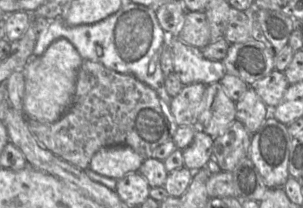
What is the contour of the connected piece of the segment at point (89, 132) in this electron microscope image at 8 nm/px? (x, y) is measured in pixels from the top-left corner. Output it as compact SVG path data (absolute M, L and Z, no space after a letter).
M83 60L77 74L72 104L66 113L53 123L28 121L36 140L46 149L73 166L86 170L93 155L104 147L125 145L137 152L143 160L152 157L154 150L172 139L179 127L156 91L132 75L121 74L101 63Z

